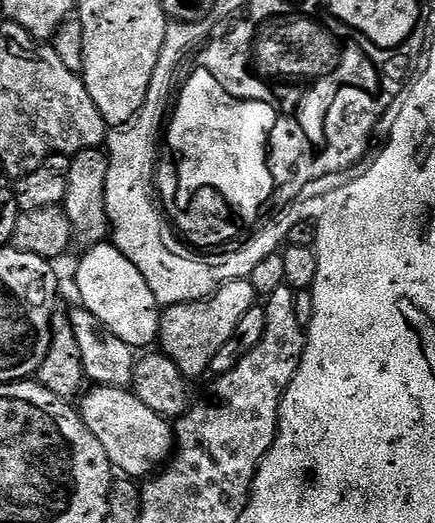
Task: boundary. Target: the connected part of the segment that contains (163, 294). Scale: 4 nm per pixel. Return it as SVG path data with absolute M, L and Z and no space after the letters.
M207 21L202 23L172 22L168 26L165 45L161 49L161 57L157 61L157 69L153 69L153 78L149 81L149 92L145 93L145 105L135 116L130 126L126 129L112 130L105 140L105 151L109 156L109 173L105 177L105 205L107 206L107 220L111 222L110 238L119 247L121 253L127 255L133 265L140 270L141 276L145 277L157 303L163 309L182 303L192 303L198 299L207 299L215 292L220 283L225 283L228 279L250 277L253 273L253 265L258 265L264 257L276 254L280 250L279 246L284 246L287 243L283 231L289 231L291 223L297 223L299 220L299 211L291 211L291 215L283 215L283 219L279 219L279 223L275 223L275 227L267 227L266 231L263 231L263 235L260 235L259 239L255 239L254 243L249 245L241 243L236 246L236 251L231 251L228 255L221 256L220 259L202 259L199 255L186 255L185 252L175 248L175 243L171 240L171 231L163 224L163 219L159 216L158 209L155 208L155 199L151 196L151 178L155 175L155 154L159 151L159 130L165 127L165 123L161 119L163 101L172 91L169 73L176 69L179 56L184 54L193 44L199 43L202 35L209 30L210 25Z

